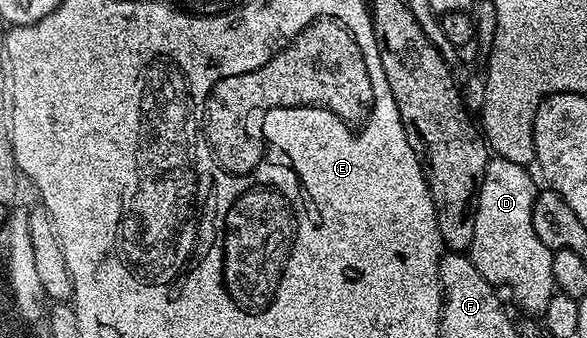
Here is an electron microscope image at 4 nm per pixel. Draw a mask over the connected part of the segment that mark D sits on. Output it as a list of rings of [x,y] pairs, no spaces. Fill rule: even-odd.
[[[500,156],[489,160],[486,173],[480,181],[479,193],[476,194],[474,240],[469,247],[468,256],[489,284],[501,288],[508,287],[515,301],[524,310],[538,315],[544,311],[556,290],[552,251],[538,240],[537,233],[534,232],[533,201],[536,200],[538,189],[534,187],[529,173],[527,168],[516,162],[506,161]]]

